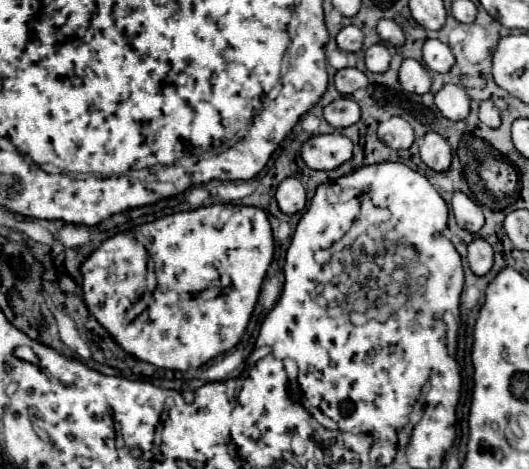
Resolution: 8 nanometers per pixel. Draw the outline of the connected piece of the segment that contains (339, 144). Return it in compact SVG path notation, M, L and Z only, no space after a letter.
M327 133L327 135L315 135L307 139L301 147L301 159L311 169L335 169L341 163L351 159L353 143L349 137L339 133Z

